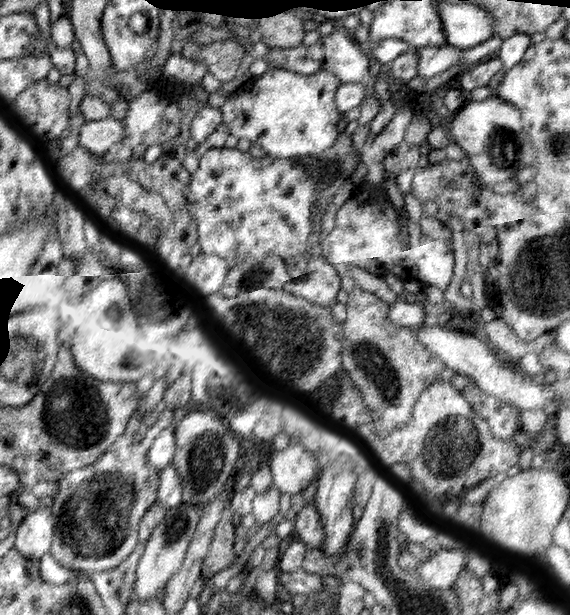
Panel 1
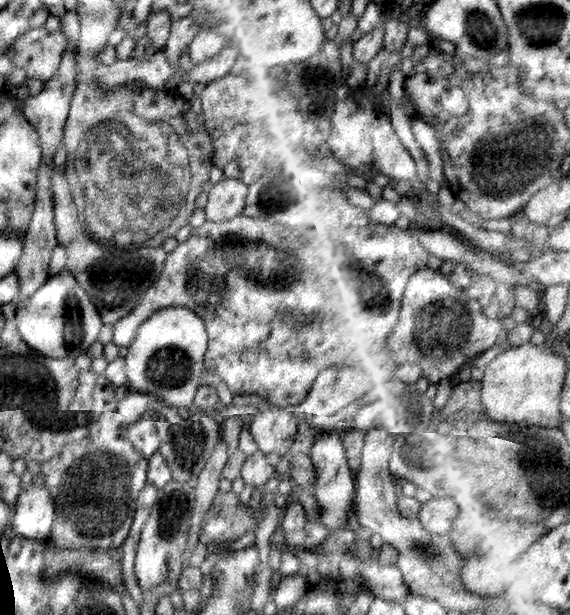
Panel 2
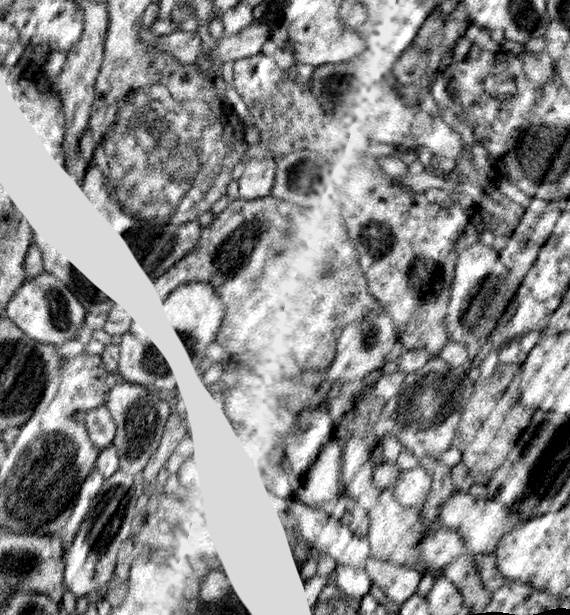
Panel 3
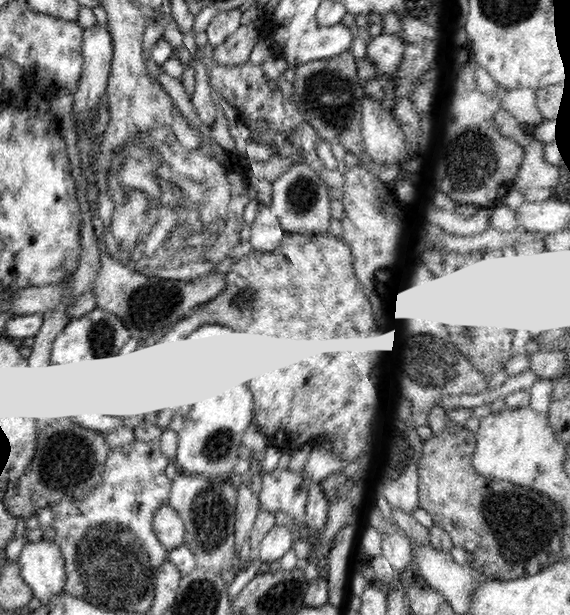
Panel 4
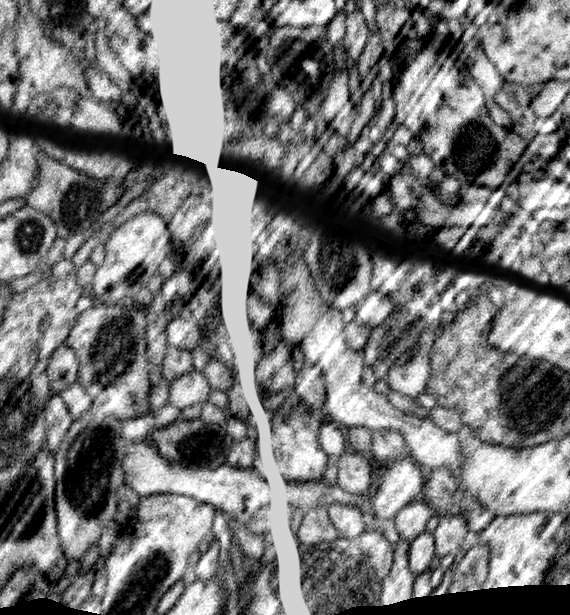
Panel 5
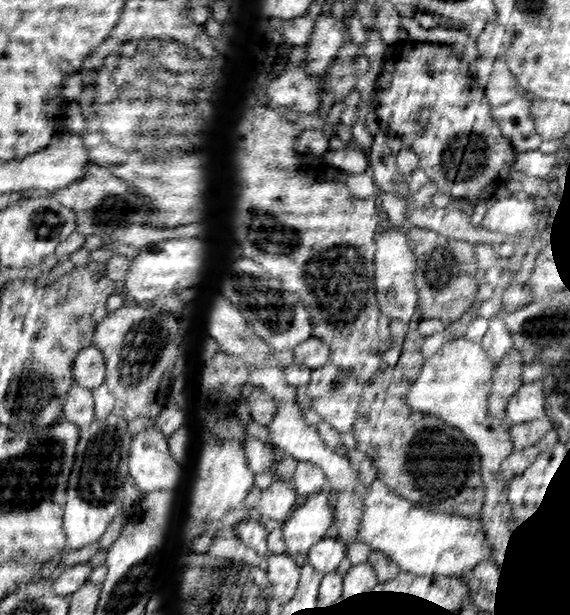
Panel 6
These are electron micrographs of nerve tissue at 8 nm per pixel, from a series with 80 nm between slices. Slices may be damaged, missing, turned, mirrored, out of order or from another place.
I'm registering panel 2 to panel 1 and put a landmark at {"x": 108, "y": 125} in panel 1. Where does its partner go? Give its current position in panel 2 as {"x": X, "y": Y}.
{"x": 107, "y": 67}

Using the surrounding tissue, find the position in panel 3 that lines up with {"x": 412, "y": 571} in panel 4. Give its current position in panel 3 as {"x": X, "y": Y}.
{"x": 419, "y": 515}

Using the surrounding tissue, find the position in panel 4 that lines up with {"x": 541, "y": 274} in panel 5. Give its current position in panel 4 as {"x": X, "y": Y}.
{"x": 534, "y": 370}

